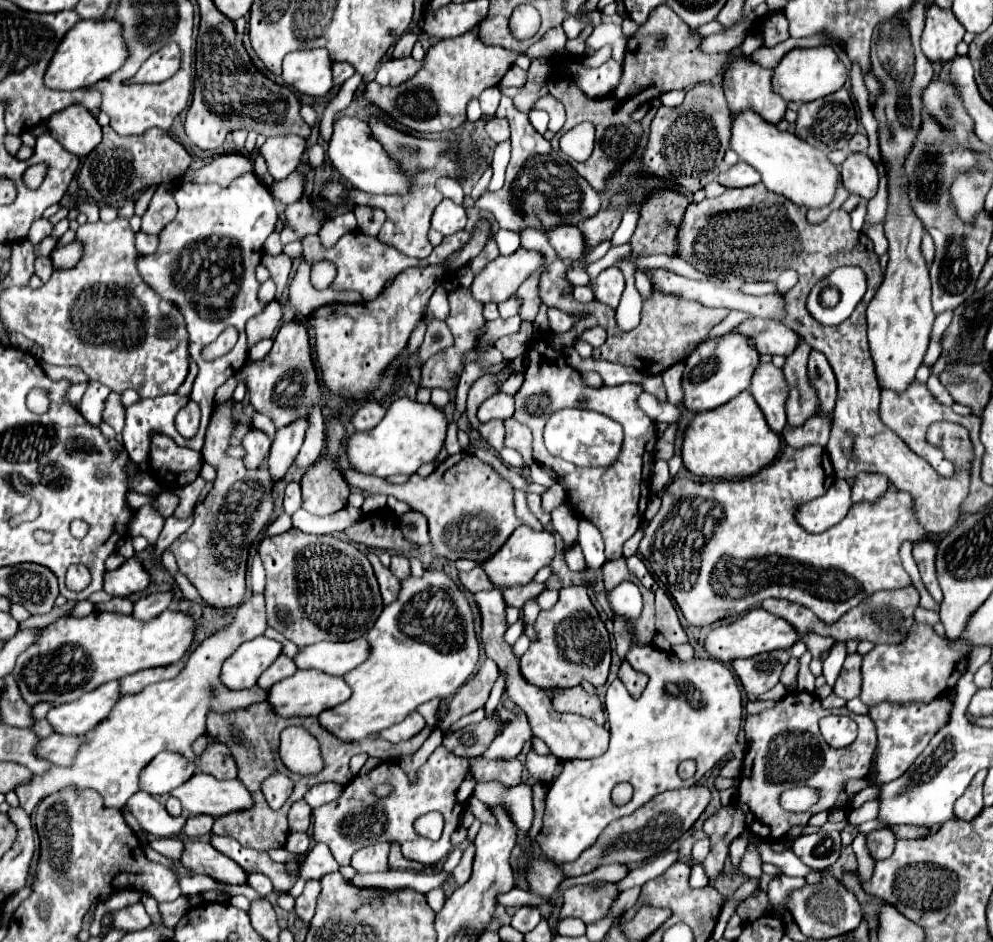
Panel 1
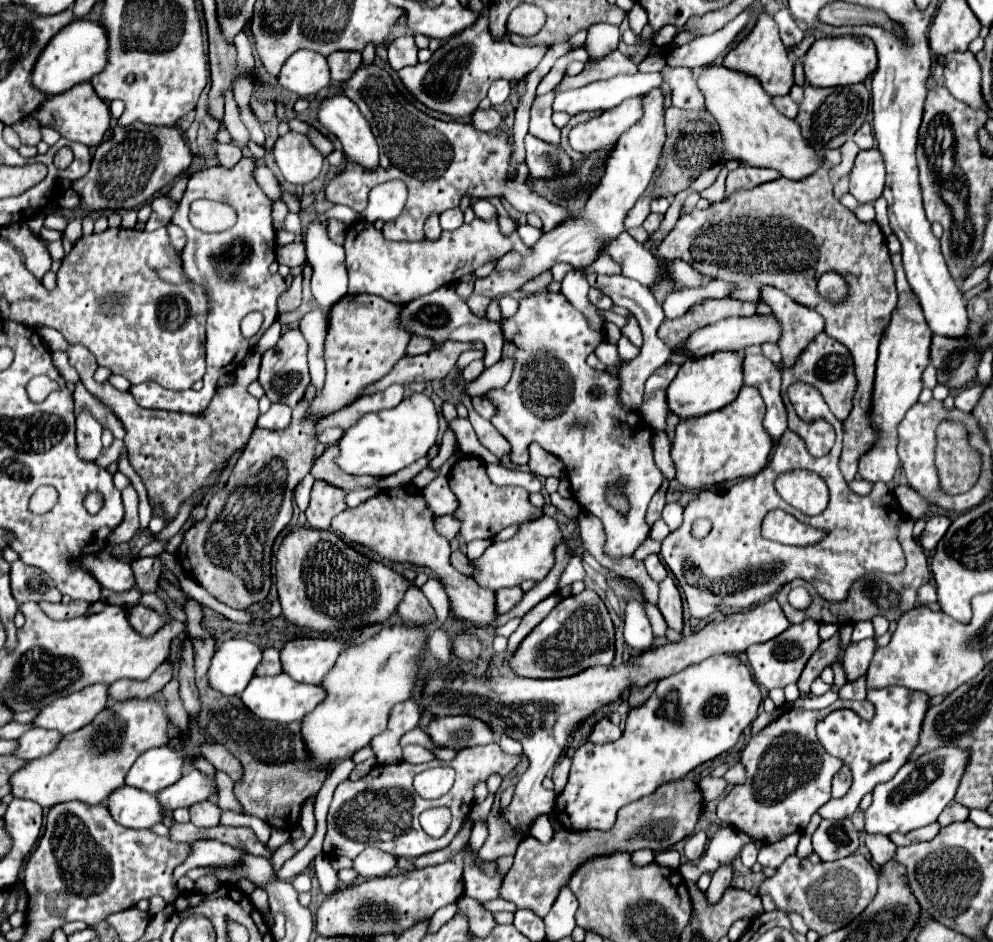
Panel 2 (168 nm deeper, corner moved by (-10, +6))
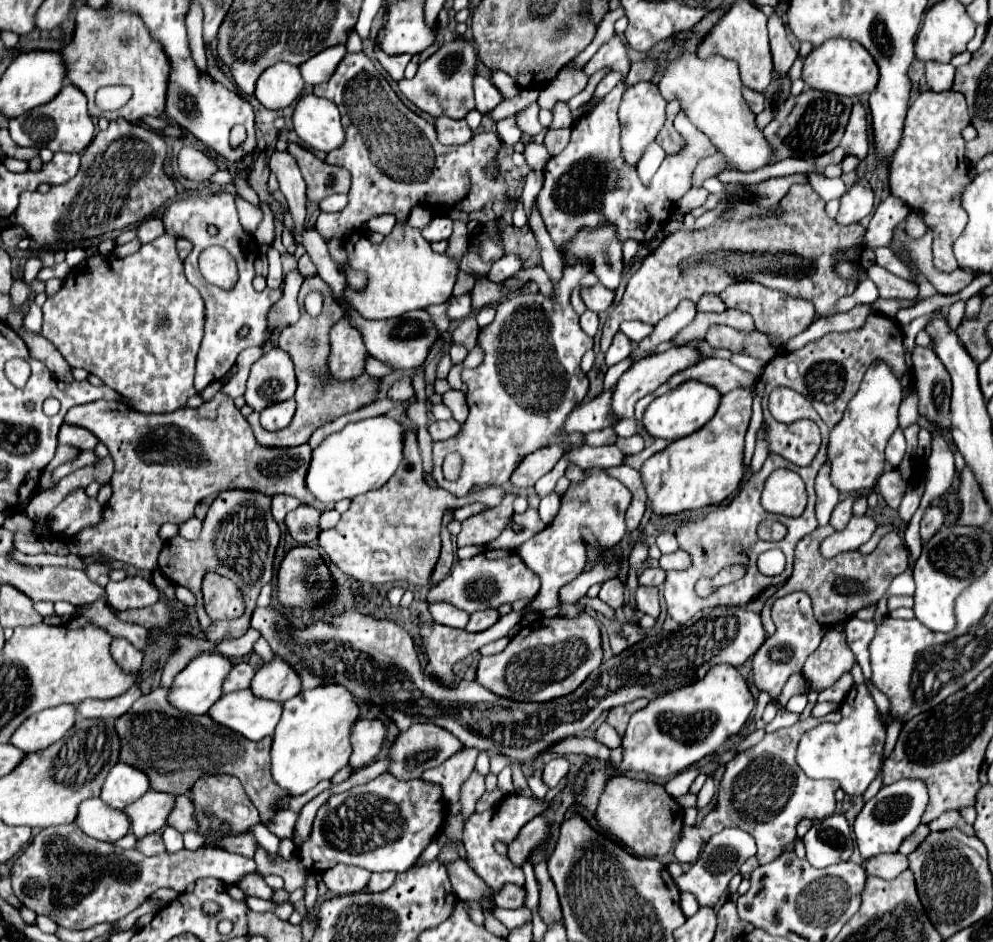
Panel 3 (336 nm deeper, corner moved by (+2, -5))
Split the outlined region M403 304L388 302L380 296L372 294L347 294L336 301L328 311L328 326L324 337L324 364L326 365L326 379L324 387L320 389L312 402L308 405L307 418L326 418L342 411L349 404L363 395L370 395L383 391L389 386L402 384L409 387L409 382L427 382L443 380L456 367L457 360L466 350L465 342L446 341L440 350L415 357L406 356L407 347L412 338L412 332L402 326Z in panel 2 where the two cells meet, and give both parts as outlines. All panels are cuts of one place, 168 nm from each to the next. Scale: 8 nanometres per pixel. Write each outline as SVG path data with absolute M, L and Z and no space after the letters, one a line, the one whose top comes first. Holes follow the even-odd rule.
M347 294L336 301L328 311L328 326L324 337L324 364L326 365L326 379L324 387L320 389L312 402L308 405L307 418L326 418L342 411L349 404L361 398L366 388L375 385L383 376L389 374L407 354L407 347L412 338L412 332L402 326L403 304L388 302L380 296L372 294Z
M446 341L440 350L415 357L405 355L382 380L366 388L364 395L383 391L395 384L409 387L409 382L427 382L430 385L432 381L443 380L454 370L459 356L465 350L465 342Z

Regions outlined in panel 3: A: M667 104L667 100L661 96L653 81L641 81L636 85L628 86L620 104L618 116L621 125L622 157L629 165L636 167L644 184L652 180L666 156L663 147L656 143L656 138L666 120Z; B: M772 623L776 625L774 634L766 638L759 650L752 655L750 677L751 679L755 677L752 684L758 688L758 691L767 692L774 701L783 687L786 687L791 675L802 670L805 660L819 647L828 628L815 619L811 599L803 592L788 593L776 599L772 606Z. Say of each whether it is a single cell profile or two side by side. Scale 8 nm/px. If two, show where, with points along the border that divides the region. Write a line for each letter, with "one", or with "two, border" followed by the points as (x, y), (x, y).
A: two, border (655, 141), (653, 140), (642, 151), (636, 166)
B: one

